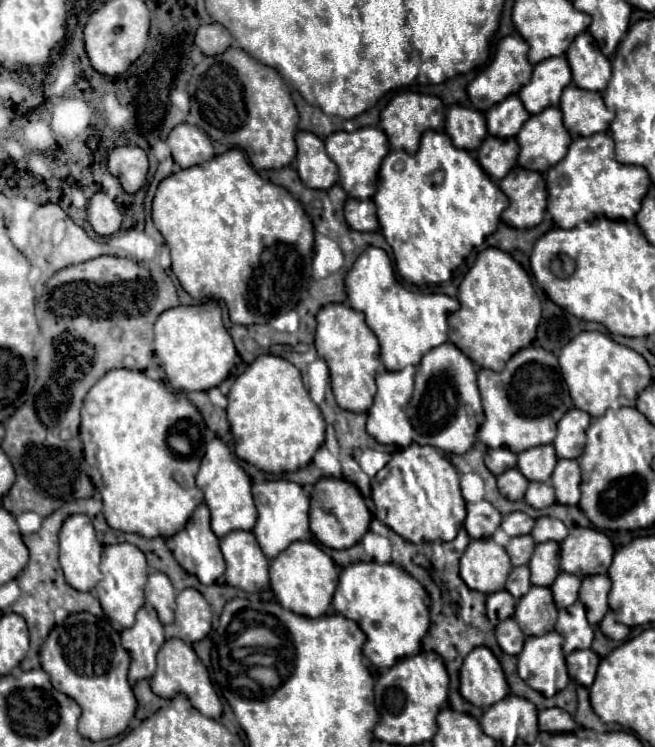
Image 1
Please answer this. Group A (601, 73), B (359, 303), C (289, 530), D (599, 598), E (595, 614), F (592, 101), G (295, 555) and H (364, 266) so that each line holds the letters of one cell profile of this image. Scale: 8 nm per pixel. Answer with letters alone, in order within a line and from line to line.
A
B H
C
D E
F
G

